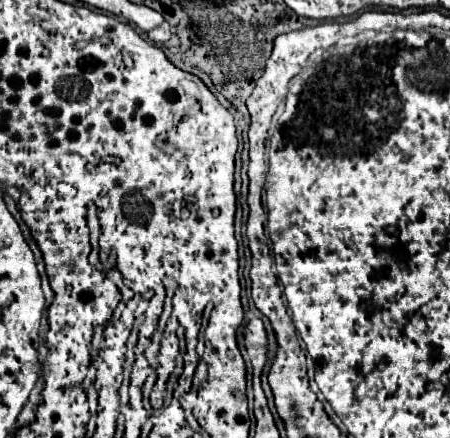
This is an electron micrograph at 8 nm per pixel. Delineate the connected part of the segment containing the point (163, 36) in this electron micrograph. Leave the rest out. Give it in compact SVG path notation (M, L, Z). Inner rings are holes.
M163 22L161 26L157 26L157 30L151 30L149 34L149 40L153 40L155 44L165 44L169 38L171 38L171 28L167 22Z

